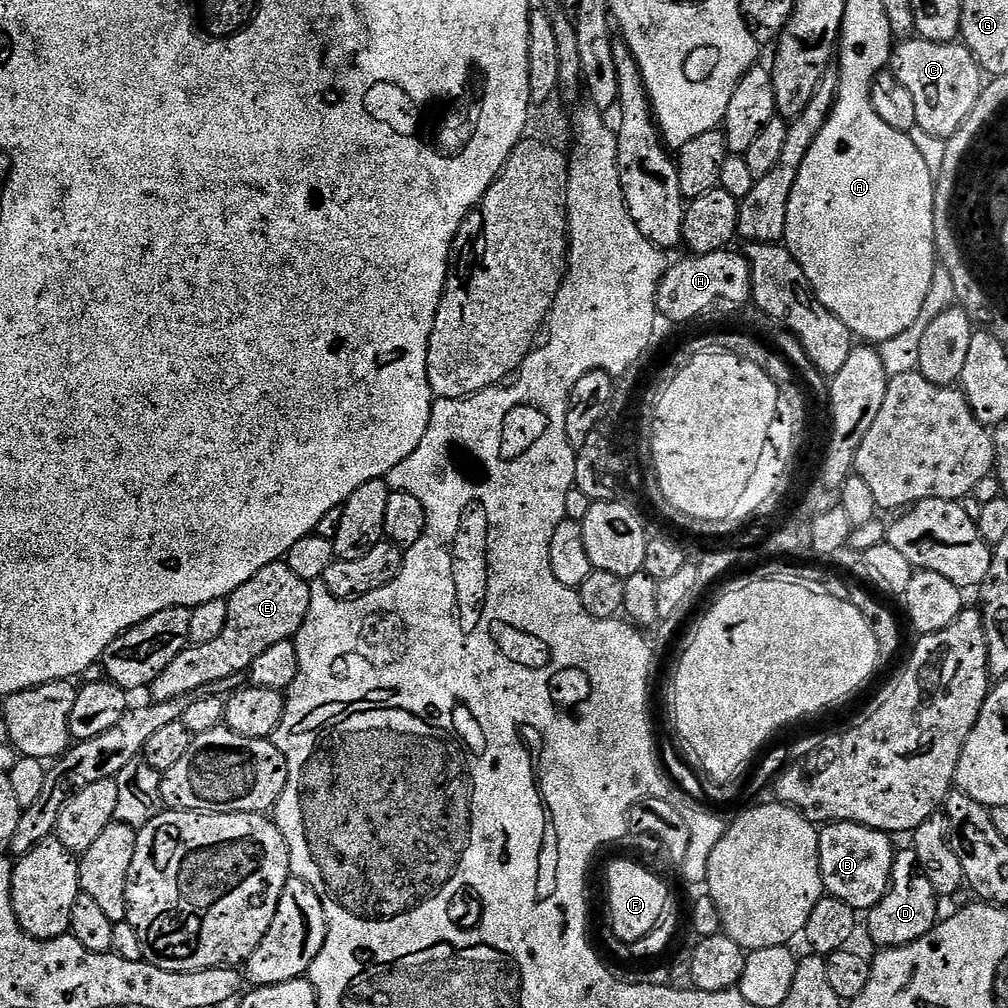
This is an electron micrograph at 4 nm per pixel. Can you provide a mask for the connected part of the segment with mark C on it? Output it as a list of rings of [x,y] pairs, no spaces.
[[[901,39],[892,49],[890,71],[913,99],[916,126],[941,138],[955,134],[982,89],[979,63],[963,42]]]

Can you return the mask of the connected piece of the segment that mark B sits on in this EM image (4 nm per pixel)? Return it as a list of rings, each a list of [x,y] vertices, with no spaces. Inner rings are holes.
[[[838,820],[835,822],[828,822],[819,829],[820,833],[820,877],[824,883],[825,893],[829,897],[841,900],[846,906],[855,910],[867,910],[872,908],[878,902],[882,902],[882,898],[888,893],[888,883],[892,880],[892,863],[896,857],[897,849],[892,848],[893,837],[886,832],[879,832],[877,828],[867,828],[865,824],[851,824],[845,820]]]

